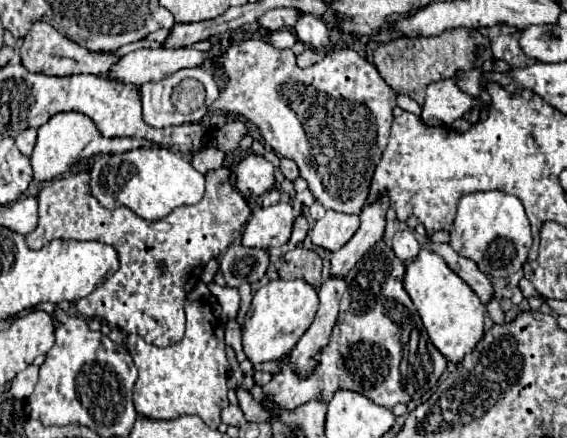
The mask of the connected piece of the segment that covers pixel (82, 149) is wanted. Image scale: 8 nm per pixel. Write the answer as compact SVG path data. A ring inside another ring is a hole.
M59 113L53 115L43 127L39 127L37 131L37 143L35 149L31 153L31 167L33 167L33 179L35 181L51 181L57 175L67 173L77 161L87 159L95 153L121 153L121 151L129 151L135 147L165 147L165 145L157 145L153 141L147 139L135 139L135 137L115 137L115 139L105 139L99 135L97 127L93 125L93 121L81 113Z

